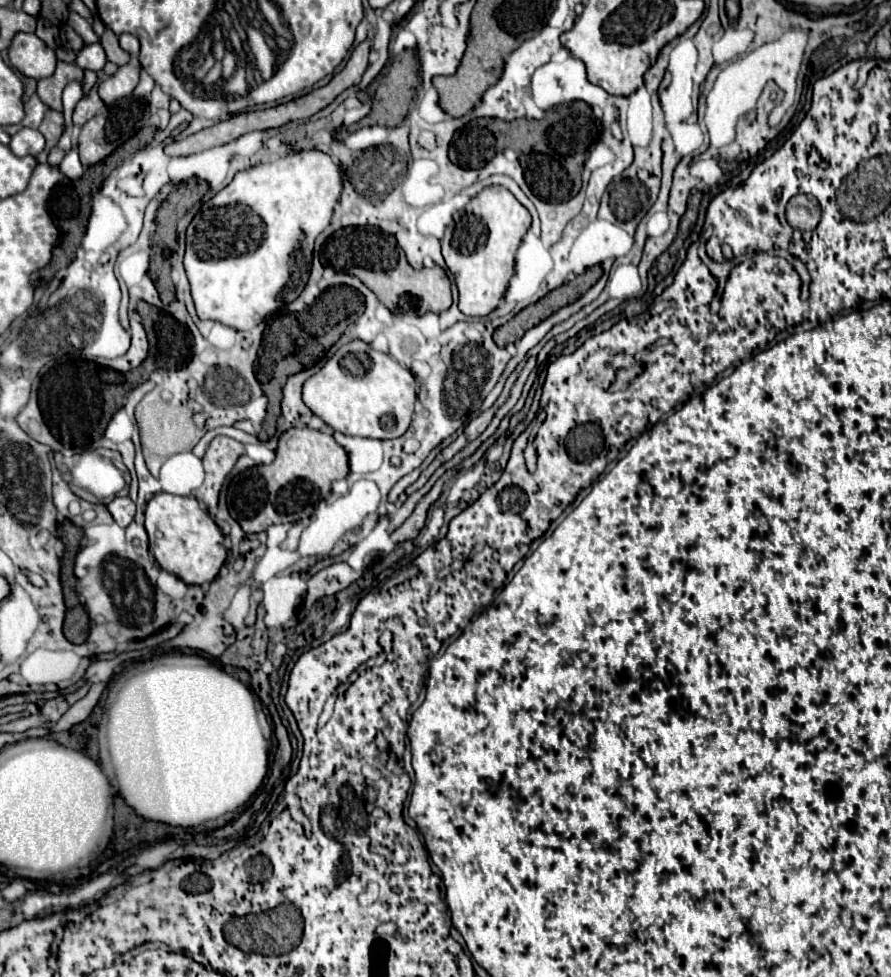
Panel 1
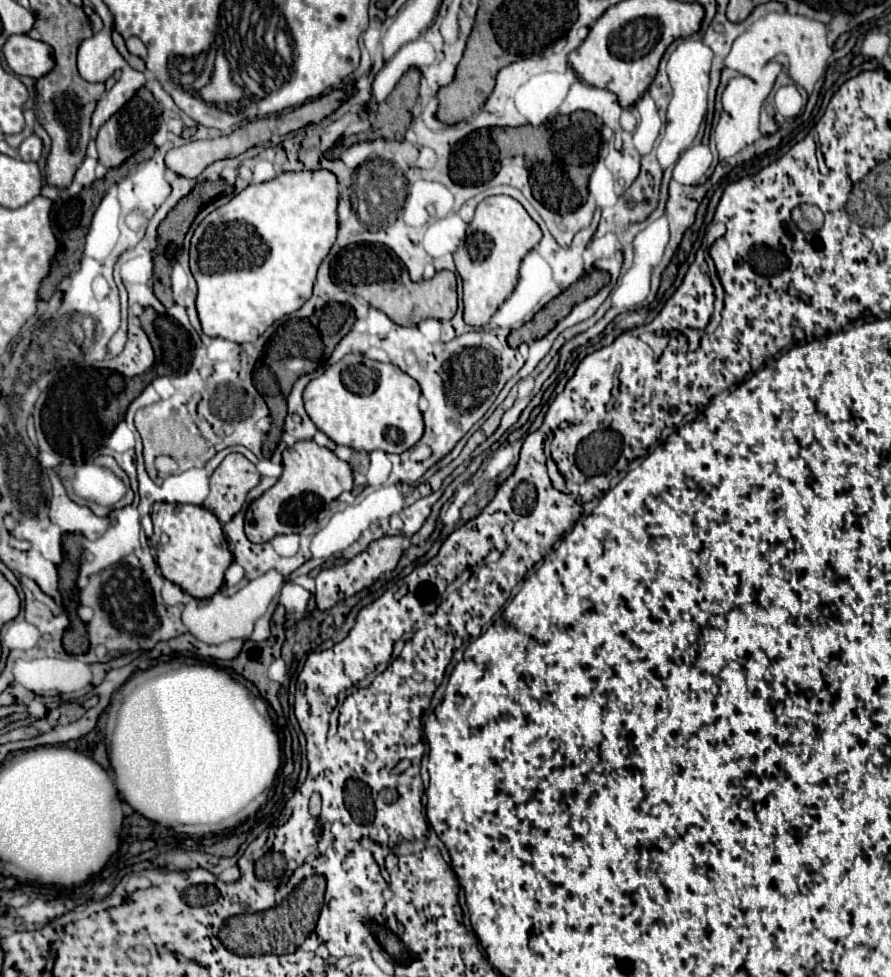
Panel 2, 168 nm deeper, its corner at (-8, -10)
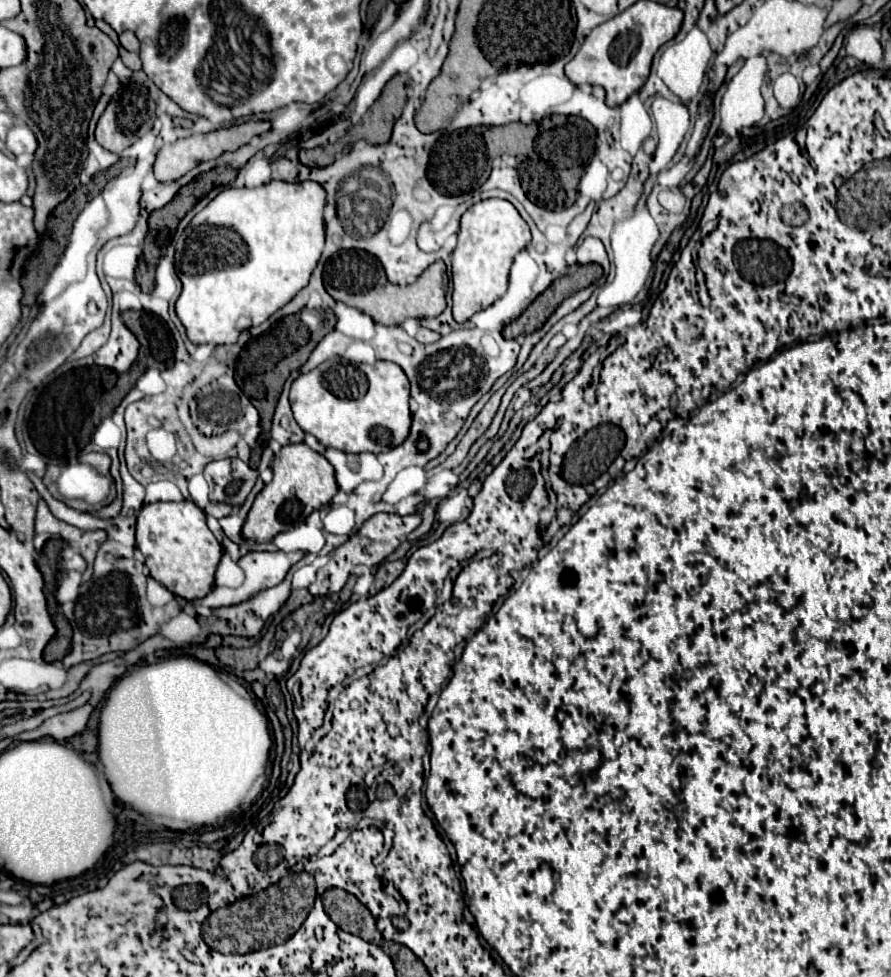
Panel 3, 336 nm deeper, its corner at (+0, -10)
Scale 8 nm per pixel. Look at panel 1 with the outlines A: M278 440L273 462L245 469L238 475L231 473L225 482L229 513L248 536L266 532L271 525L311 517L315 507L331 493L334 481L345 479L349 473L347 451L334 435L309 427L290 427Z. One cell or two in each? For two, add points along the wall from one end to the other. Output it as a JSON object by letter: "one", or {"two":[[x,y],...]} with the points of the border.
{"A":"one"}

